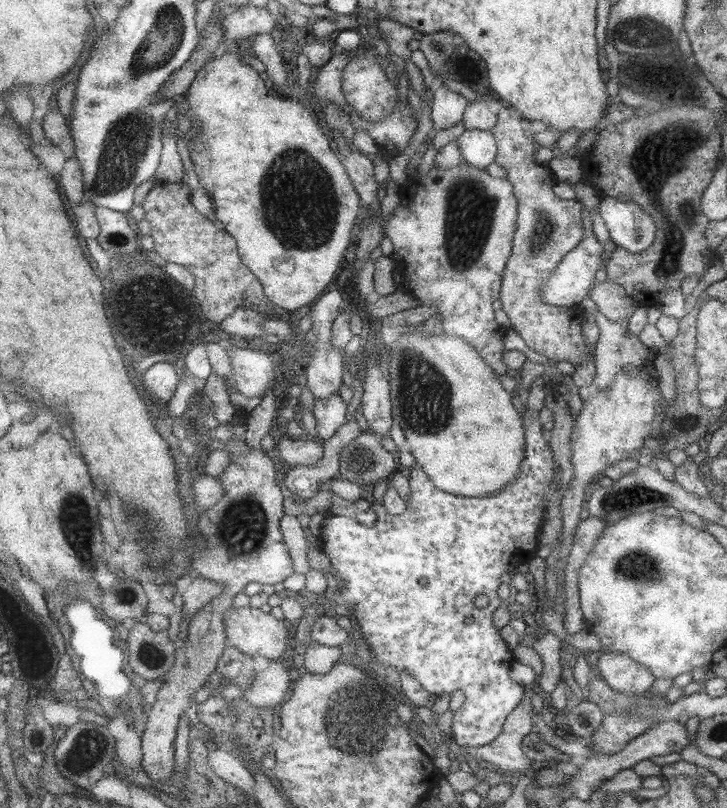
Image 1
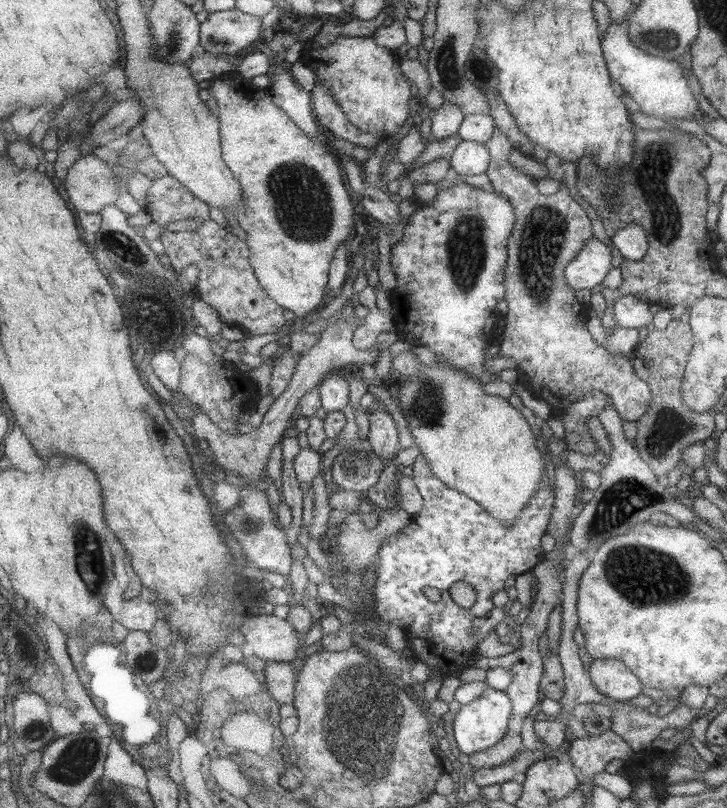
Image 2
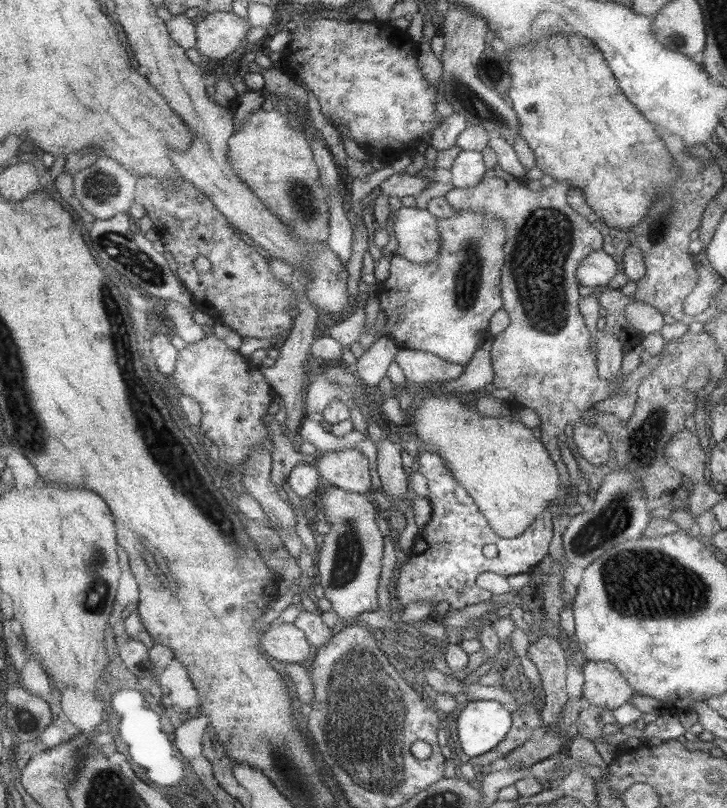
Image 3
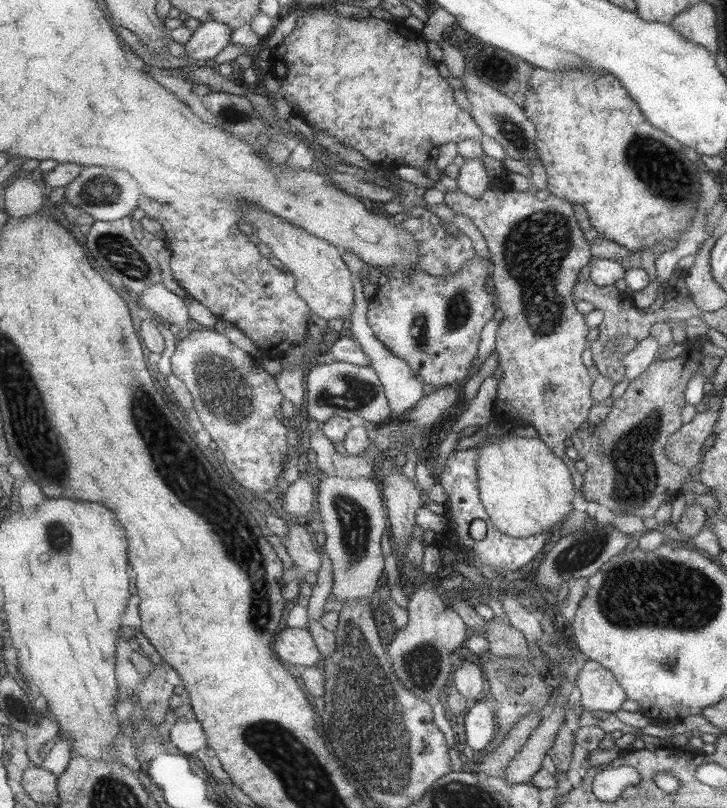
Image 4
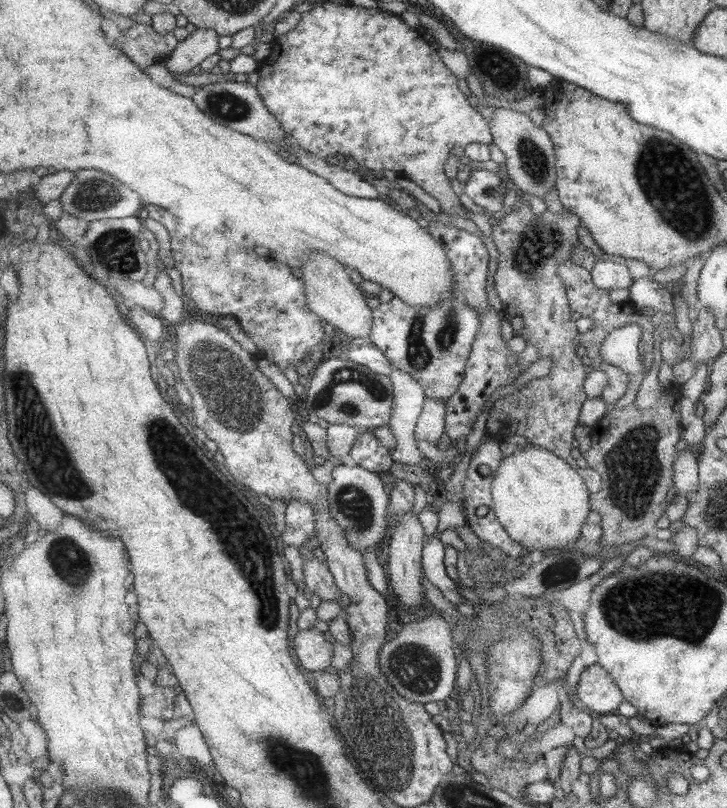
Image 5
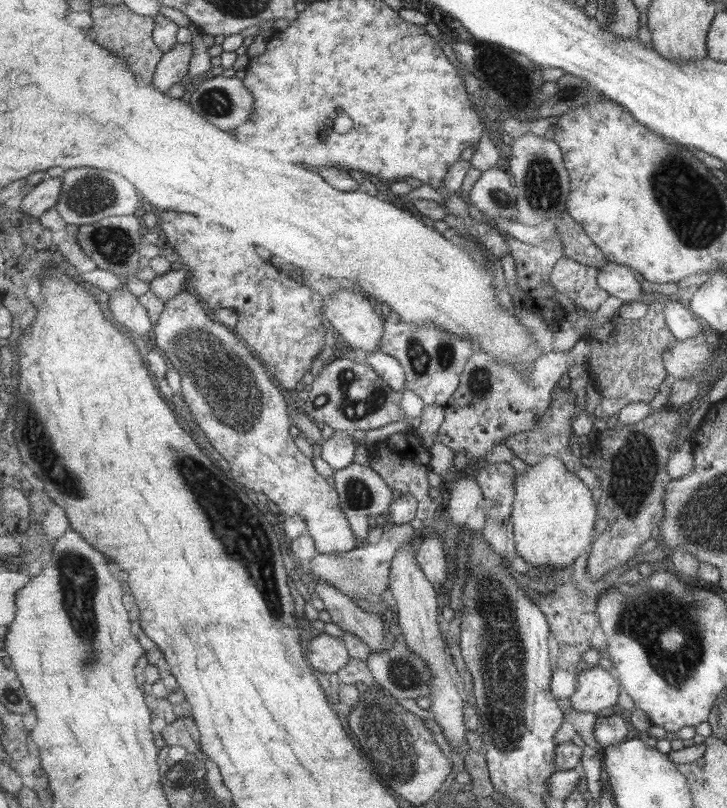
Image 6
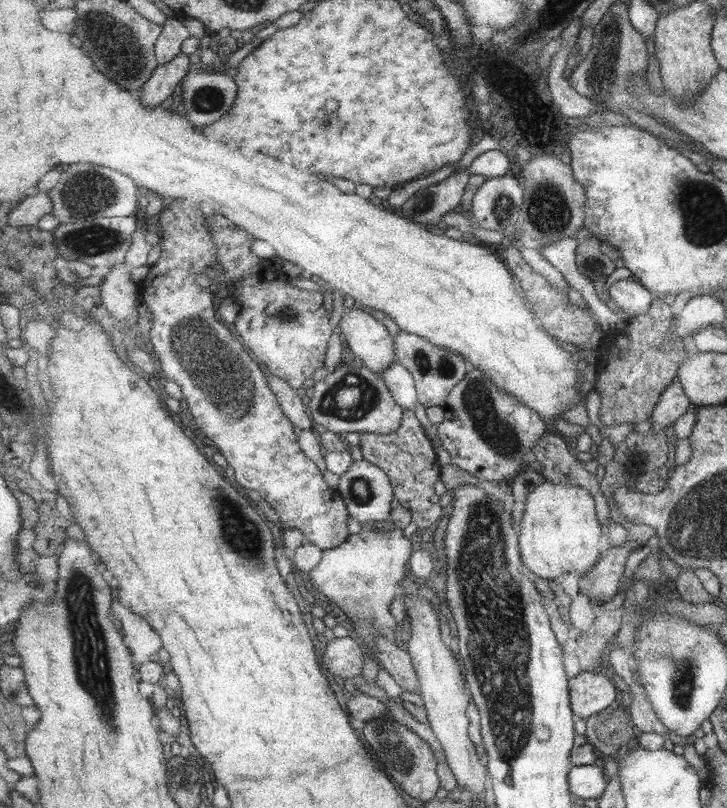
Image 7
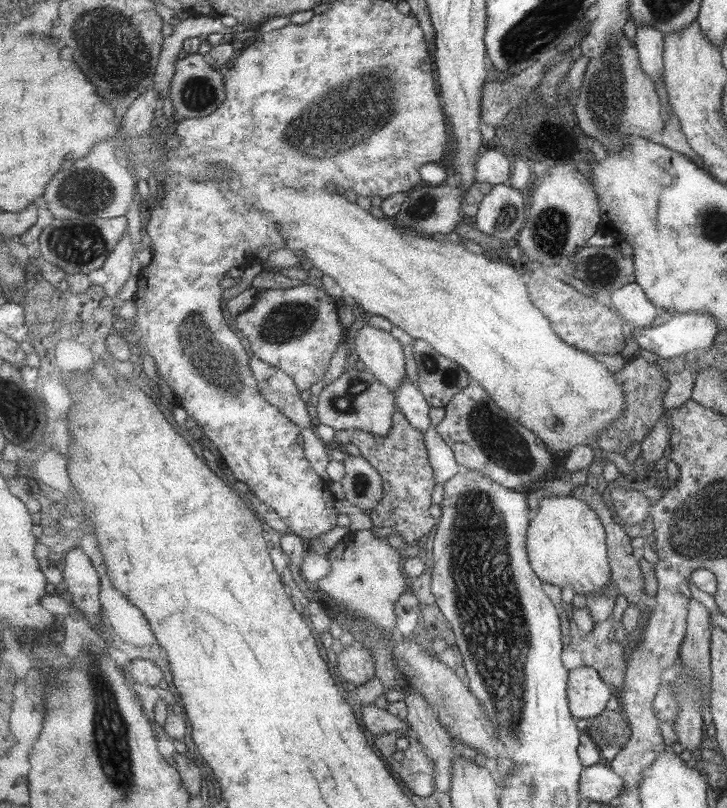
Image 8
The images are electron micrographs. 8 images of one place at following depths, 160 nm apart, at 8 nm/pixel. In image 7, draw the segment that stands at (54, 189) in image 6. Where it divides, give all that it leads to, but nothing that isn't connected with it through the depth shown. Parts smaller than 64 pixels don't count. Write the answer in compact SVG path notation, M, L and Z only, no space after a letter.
M41 191L28 196L18 206L11 208L4 222L10 226L34 226L53 210L53 201L49 191Z

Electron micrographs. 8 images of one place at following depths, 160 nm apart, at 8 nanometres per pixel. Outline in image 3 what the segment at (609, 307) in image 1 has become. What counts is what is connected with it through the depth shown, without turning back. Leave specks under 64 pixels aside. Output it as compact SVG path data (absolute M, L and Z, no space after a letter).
M643 302L629 303L623 309L623 314L633 335L641 335L644 338L653 333L660 333L662 329L661 314Z

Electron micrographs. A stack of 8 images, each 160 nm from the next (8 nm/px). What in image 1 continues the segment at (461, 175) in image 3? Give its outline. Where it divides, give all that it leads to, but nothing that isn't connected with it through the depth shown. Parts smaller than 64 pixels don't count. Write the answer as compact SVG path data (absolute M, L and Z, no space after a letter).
M464 130L456 140L462 161L469 166L484 170L494 162L496 146L490 131Z

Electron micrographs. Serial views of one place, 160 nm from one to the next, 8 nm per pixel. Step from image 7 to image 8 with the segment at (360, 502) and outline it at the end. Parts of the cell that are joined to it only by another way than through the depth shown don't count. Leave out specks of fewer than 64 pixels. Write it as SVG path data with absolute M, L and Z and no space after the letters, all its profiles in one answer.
M346 455L343 460L346 468L342 480L346 500L366 512L376 507L384 495L383 479L377 469L362 455Z

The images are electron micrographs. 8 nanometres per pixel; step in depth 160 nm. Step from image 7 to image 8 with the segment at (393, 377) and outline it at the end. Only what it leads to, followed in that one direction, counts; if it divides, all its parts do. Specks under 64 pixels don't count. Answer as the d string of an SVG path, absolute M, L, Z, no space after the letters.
M408 377L403 381L403 385L399 387L396 397L398 408L403 411L403 414L406 414L413 426L423 433L427 432L431 426L434 426L430 419L432 406L418 386L409 382Z

